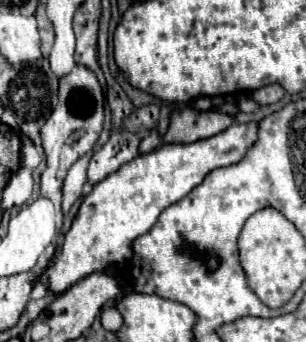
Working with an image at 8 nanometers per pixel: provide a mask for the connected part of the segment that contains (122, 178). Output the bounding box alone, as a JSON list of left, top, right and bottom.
[36,123,256,295]

